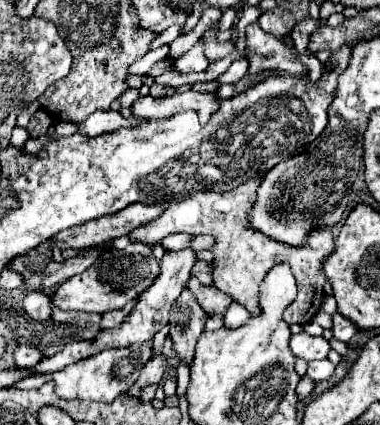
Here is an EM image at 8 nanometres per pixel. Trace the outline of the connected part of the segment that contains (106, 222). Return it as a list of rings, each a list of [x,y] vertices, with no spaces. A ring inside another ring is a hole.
[[[134,203],[134,205],[128,205],[126,209],[110,215],[110,217],[100,217],[100,219],[86,221],[82,225],[64,229],[62,233],[58,233],[54,237],[52,247],[82,249],[82,247],[94,247],[94,245],[112,241],[116,237],[128,235],[136,227],[142,227],[142,225],[158,219],[166,207],[168,207],[168,203],[154,203],[154,205]]]

